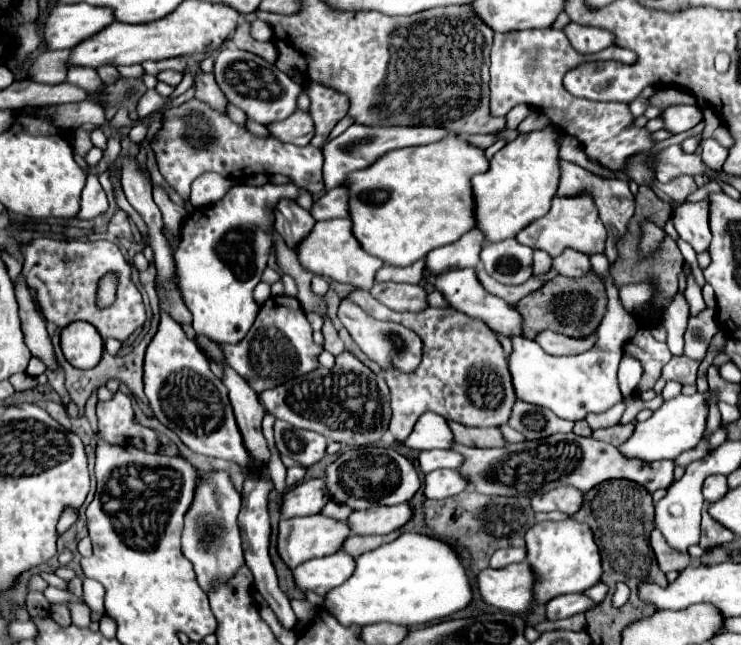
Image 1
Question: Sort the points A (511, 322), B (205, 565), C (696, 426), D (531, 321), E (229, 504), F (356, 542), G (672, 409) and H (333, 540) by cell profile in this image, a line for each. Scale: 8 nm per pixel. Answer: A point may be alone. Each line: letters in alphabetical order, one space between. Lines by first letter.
A
B E
C G
D
F
H

